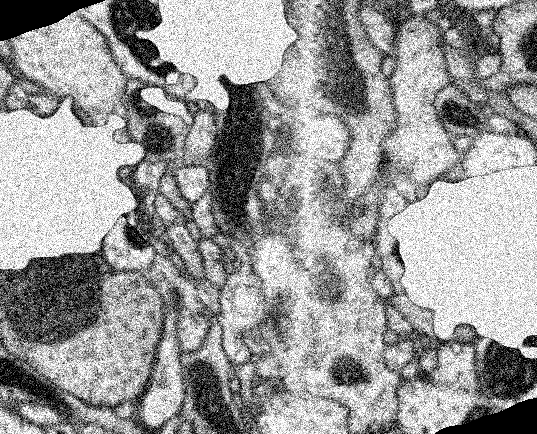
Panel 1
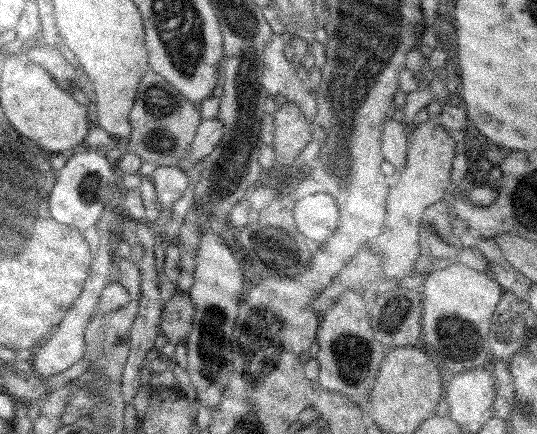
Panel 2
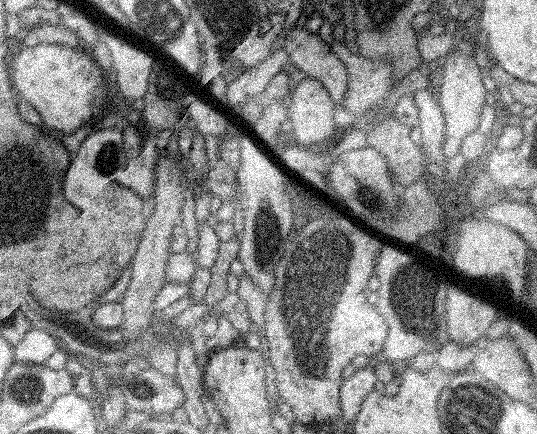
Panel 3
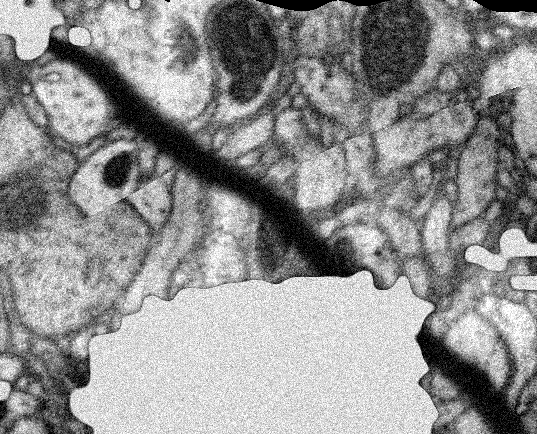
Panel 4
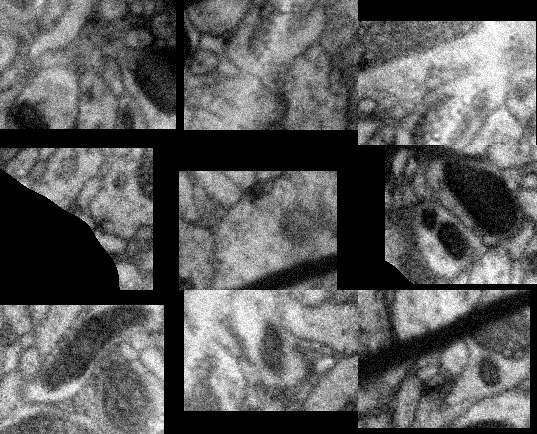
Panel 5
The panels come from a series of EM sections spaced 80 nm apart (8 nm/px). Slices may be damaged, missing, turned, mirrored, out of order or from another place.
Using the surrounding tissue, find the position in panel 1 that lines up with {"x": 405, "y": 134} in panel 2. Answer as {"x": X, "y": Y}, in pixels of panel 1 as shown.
{"x": 393, "y": 31}

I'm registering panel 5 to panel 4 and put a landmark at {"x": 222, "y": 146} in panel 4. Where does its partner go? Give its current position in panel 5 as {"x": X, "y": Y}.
{"x": 208, "y": 80}

